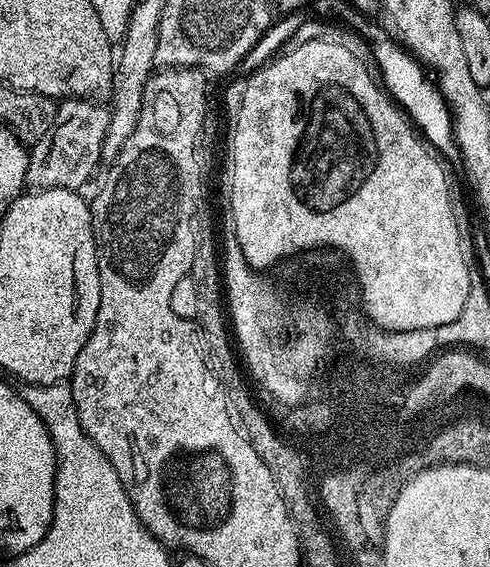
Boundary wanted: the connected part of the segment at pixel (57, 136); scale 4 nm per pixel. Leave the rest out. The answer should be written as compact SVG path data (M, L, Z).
M87 97L85 99L62 99L58 103L58 112L50 126L50 133L40 142L29 148L28 169L26 170L26 187L35 191L44 189L68 189L78 191L94 175L94 166L103 162L102 146L108 133L110 111L102 108L98 101Z

